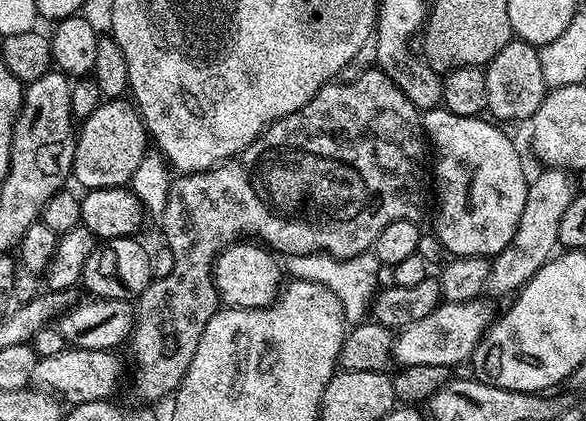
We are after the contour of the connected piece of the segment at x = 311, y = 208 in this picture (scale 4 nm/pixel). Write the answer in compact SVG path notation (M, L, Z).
M383 70L364 71L357 77L356 83L340 83L341 81L329 82L315 97L302 109L290 113L285 119L278 119L274 123L267 124L260 136L248 147L242 148L232 158L216 164L208 171L194 171L184 173L171 184L165 211L158 219L158 223L164 226L164 239L172 250L172 268L168 275L153 278L152 283L138 297L134 310L136 313L136 325L132 328L130 348L132 347L132 395L133 400L144 405L156 405L163 395L171 396L184 379L184 374L190 369L190 361L194 357L194 349L198 349L198 341L210 321L221 306L220 297L216 293L216 280L214 278L214 264L216 256L226 247L232 246L241 237L256 237L261 235L263 242L273 252L281 256L297 257L299 255L313 255L316 252L327 253L335 259L348 259L364 251L375 248L376 238L394 221L410 219L419 220L420 214L428 207L428 183L430 187L430 147L426 142L422 113L402 93L402 89Z

